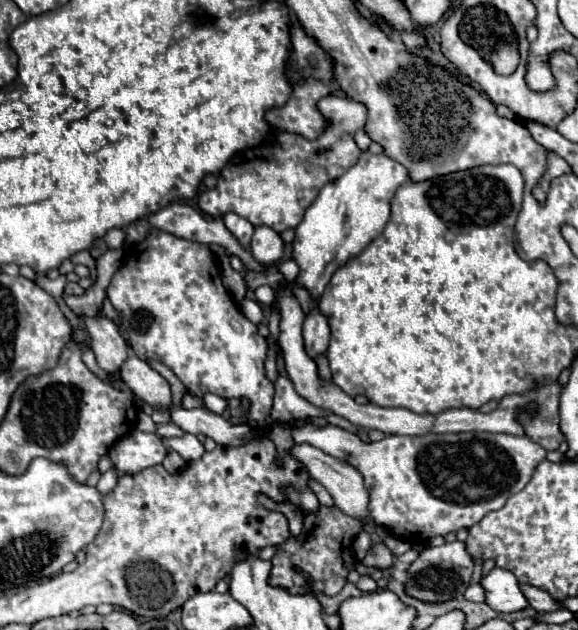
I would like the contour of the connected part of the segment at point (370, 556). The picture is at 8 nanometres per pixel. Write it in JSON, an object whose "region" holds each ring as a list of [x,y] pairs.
{"region":[[[384,542],[370,546],[370,550],[366,552],[366,556],[362,560],[364,566],[374,566],[380,570],[388,570],[392,566],[392,562],[394,562],[394,554],[388,550],[388,546]]]}

